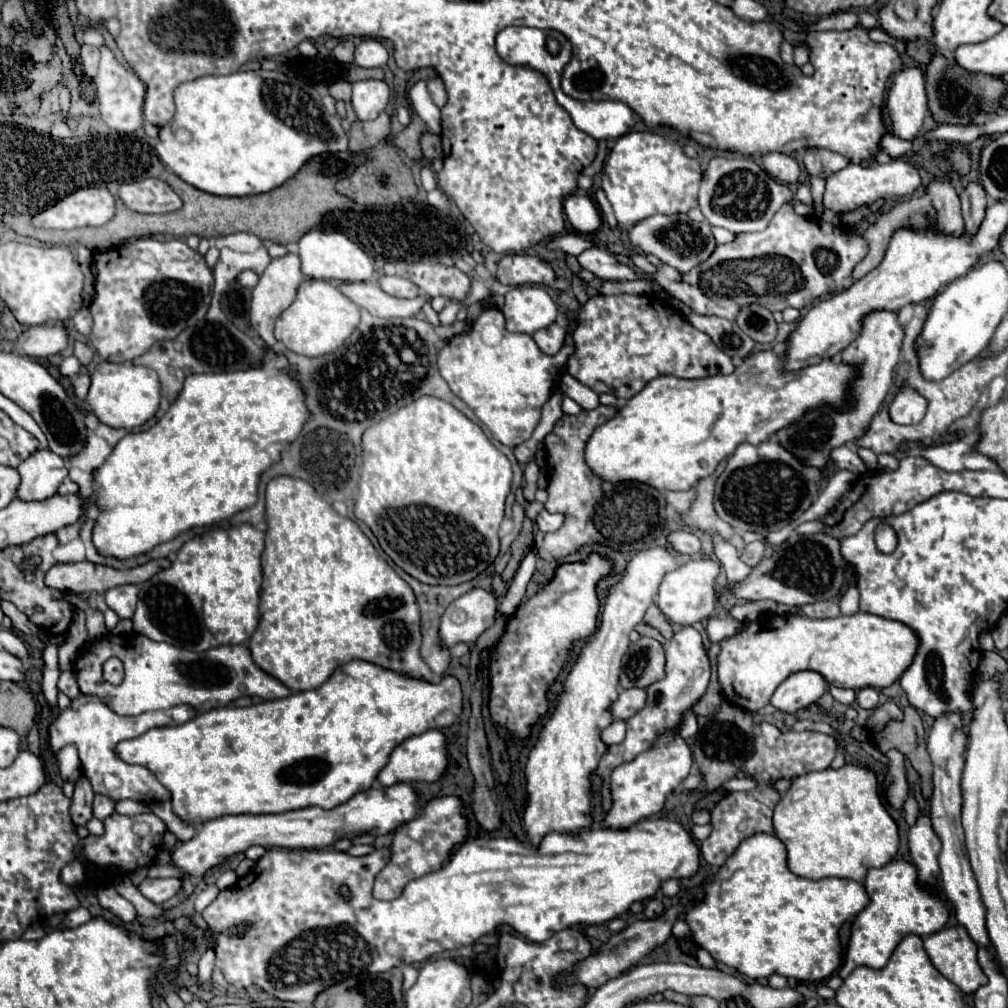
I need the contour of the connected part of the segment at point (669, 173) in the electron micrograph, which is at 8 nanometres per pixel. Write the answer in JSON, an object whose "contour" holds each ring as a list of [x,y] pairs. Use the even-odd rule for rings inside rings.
{"contour":[[[630,131],[616,141],[608,155],[602,175],[602,189],[614,209],[618,225],[628,229],[636,221],[654,213],[688,213],[696,207],[700,179],[702,171],[698,161],[688,159],[678,141],[670,141],[650,131]]]}

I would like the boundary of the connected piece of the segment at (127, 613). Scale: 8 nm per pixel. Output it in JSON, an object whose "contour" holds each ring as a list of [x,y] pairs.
{"contour":[[[120,585],[114,589],[108,589],[104,593],[106,603],[110,609],[114,609],[120,619],[130,619],[136,607],[136,599],[138,599],[138,587],[136,585]]]}

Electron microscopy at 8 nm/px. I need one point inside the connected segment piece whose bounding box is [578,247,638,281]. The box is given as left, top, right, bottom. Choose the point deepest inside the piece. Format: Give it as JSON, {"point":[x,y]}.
{"point":[602,264]}

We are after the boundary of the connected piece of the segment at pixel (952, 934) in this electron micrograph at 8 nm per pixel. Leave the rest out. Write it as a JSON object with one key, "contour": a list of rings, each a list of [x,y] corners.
{"contour":[[[962,925],[946,927],[942,931],[936,931],[936,933],[928,935],[928,937],[924,937],[924,949],[928,949],[928,957],[930,957],[932,965],[944,977],[948,977],[956,987],[960,987],[960,991],[974,993],[978,987],[986,985],[988,977],[984,975],[984,971],[982,971],[982,967],[978,963],[978,945]]]}

